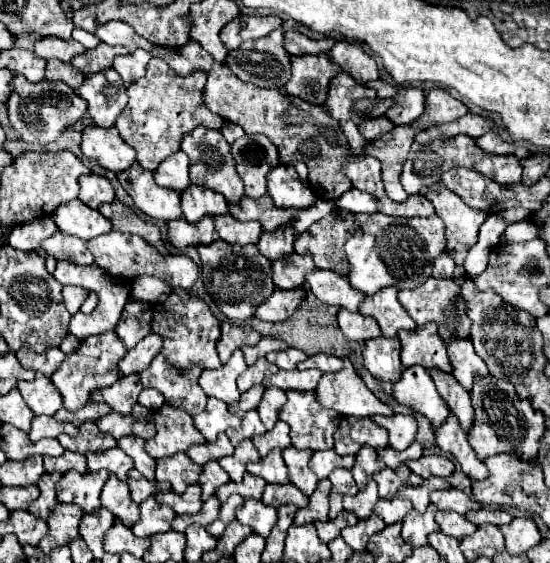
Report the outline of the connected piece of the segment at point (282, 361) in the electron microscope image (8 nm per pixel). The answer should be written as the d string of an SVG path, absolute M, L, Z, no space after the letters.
M285 349L285 351L277 351L277 353L271 353L267 355L279 369L297 369L297 363L305 361L305 353L303 351L297 351L297 349Z

